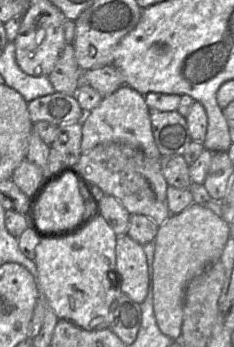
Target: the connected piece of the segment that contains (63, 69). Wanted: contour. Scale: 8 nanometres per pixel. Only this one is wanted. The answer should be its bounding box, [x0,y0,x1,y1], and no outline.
[41,44,83,95]

